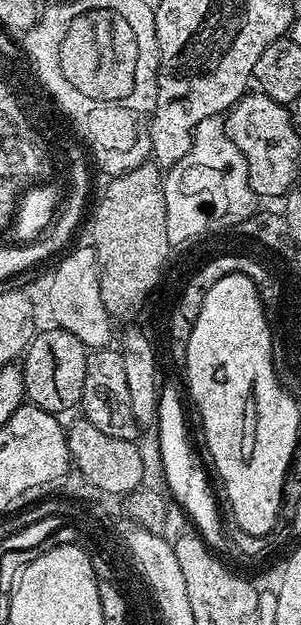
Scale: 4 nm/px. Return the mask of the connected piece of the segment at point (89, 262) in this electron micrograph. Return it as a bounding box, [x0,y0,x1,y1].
[50,244,112,348]

